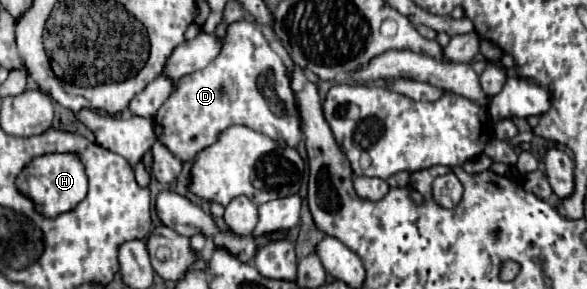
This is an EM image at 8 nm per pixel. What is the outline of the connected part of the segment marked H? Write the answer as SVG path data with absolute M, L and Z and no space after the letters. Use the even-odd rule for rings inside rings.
M50 152L42 156L34 156L18 174L18 192L30 198L36 206L36 212L46 218L56 218L60 214L66 214L74 210L88 194L88 176L84 170L82 160L76 154L60 154Z

